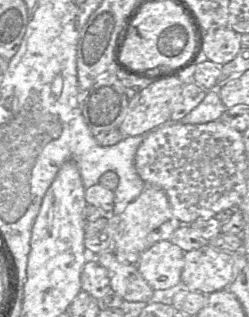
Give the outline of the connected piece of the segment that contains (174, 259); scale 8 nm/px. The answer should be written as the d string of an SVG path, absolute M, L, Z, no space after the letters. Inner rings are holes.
M162 240L145 250L135 264L153 290L182 286L184 251L169 240Z

